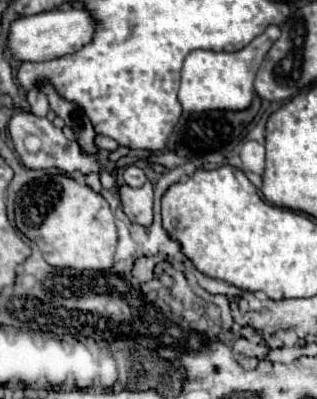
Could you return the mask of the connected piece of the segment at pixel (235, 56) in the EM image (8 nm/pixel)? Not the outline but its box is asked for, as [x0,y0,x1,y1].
[178,26,280,112]

